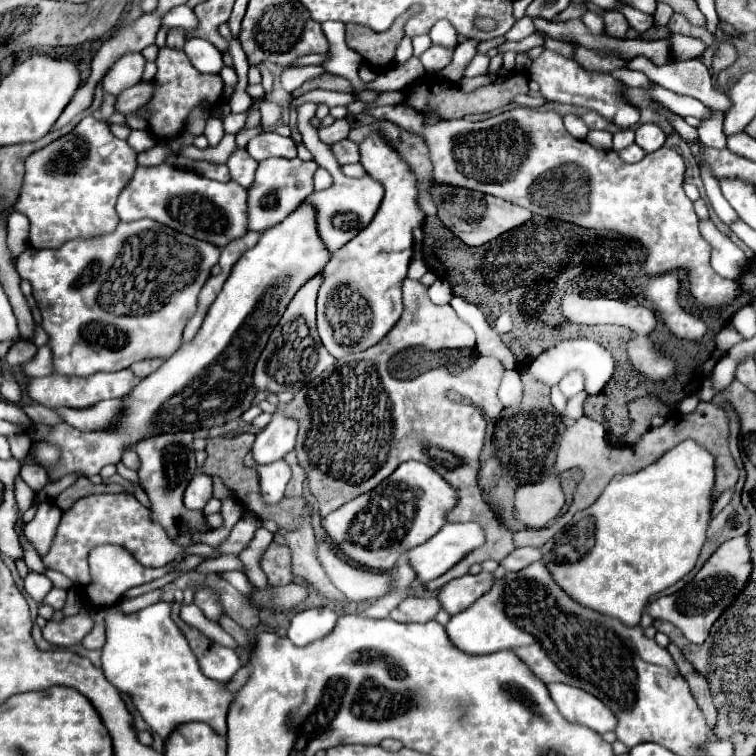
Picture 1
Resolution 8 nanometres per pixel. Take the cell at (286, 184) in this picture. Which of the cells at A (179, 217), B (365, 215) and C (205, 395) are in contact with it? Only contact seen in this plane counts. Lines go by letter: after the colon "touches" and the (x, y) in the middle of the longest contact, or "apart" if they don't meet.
A: touches (247, 210)
B: touches (307, 196)
C: touches (284, 219)

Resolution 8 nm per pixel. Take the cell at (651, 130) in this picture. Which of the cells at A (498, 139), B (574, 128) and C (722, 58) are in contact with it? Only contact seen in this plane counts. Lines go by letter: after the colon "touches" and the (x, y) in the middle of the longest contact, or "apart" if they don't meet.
A: touches (655, 150)
B: apart
C: apart

